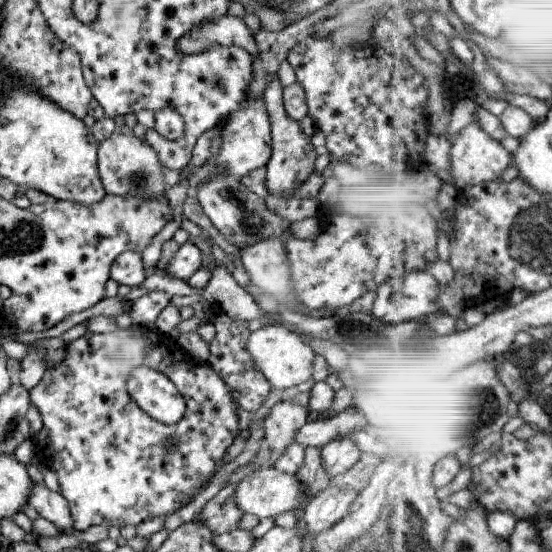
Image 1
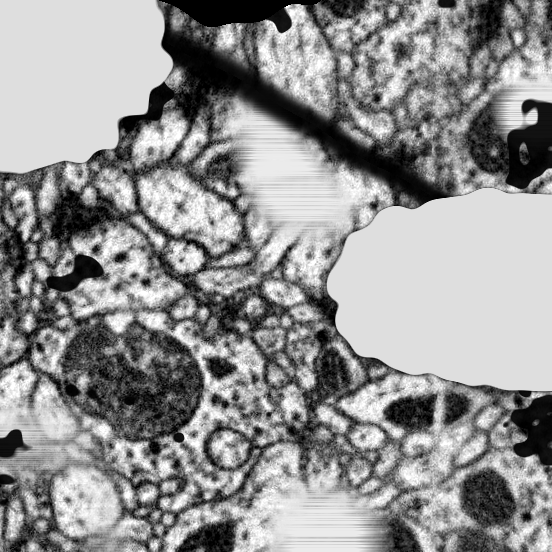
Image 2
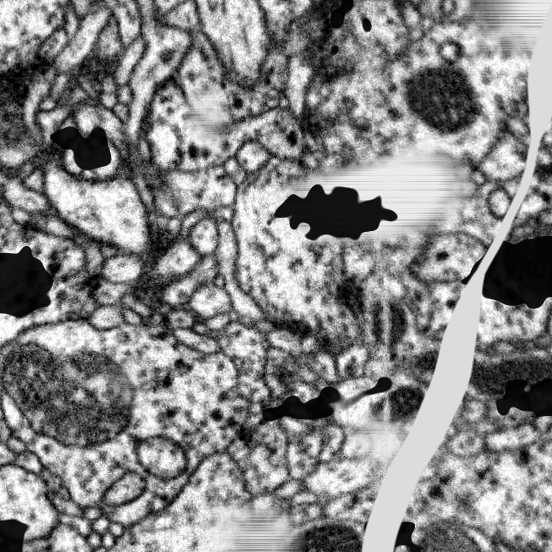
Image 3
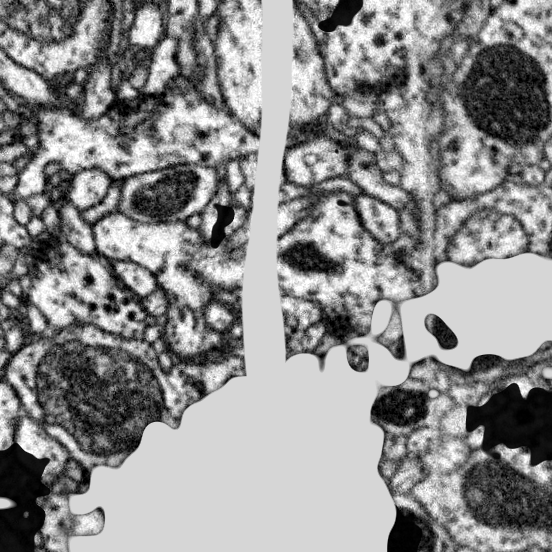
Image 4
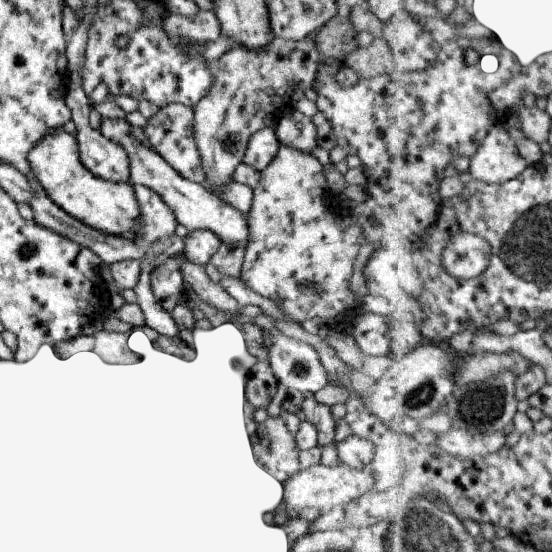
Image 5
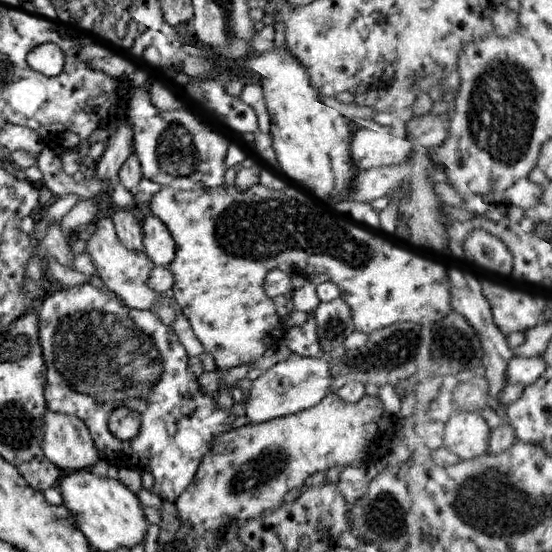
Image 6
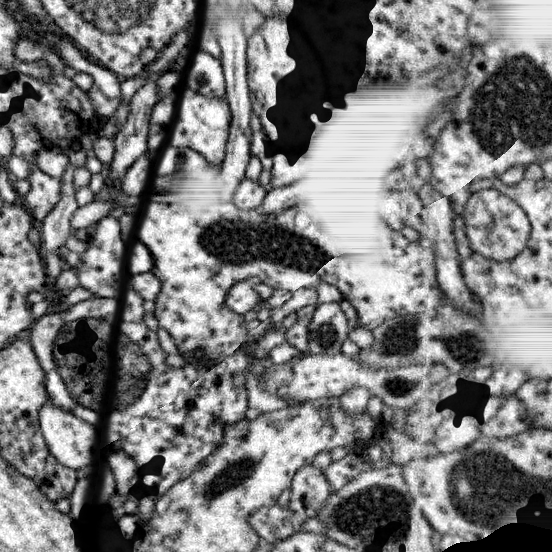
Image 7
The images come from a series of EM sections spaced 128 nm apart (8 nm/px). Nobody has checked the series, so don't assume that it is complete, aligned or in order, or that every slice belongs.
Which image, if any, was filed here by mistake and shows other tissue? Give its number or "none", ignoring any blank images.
none

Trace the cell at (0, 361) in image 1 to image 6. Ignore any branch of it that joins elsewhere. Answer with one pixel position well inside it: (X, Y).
(67, 442)

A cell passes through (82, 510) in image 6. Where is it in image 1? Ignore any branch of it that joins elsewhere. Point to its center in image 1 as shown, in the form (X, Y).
(0, 484)

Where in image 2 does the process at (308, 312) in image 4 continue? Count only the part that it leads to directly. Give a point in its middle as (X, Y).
(279, 296)

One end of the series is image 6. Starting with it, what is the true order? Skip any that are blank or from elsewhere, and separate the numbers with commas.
6, 7, 4, 2, 3, 5, 1

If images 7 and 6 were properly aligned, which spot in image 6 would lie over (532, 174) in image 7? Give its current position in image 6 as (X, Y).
(489, 193)

